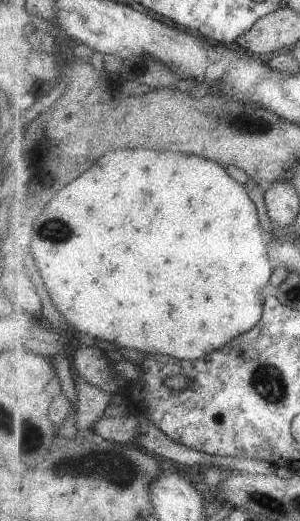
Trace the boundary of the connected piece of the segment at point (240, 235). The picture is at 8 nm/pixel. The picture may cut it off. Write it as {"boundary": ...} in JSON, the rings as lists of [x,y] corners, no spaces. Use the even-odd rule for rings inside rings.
{"boundary":[[[157,147],[118,148],[100,158],[88,173],[78,177],[50,201],[46,213],[38,217],[36,231],[29,231],[19,258],[29,295],[45,296],[51,300],[74,330],[86,333],[95,340],[110,341],[119,347],[137,349],[148,355],[170,355],[183,360],[204,358],[253,330],[265,313],[265,303],[271,292],[270,281],[276,268],[269,256],[258,207],[250,199],[244,184],[238,183],[217,161],[182,152],[160,152]]]}

